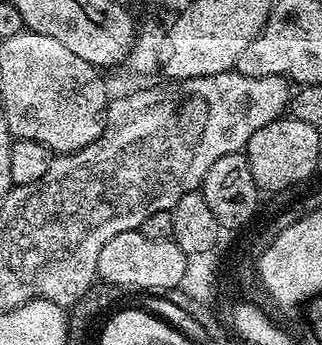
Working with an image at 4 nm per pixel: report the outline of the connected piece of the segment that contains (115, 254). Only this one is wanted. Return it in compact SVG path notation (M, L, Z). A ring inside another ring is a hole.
M139 230L122 232L114 236L114 240L106 240L102 244L102 252L98 252L98 264L96 265L96 277L101 283L115 286L121 291L124 290L163 290L169 292L181 287L189 277L187 262L189 255L178 248L178 244L171 240L150 240L142 236Z

